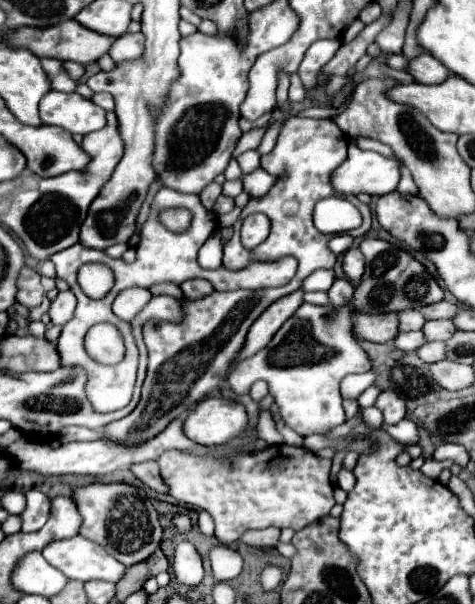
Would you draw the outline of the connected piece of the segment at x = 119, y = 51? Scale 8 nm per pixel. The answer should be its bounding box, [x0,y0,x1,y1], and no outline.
[110,33,144,63]

